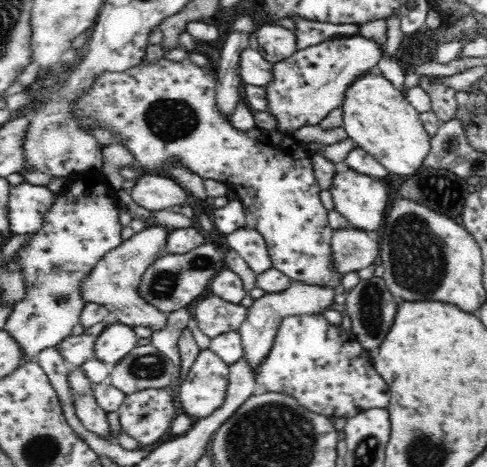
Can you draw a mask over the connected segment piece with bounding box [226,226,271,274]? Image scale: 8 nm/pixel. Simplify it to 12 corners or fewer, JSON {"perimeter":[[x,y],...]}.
{"perimeter":[[246,226],[226,235],[256,274],[271,267],[266,241]]}

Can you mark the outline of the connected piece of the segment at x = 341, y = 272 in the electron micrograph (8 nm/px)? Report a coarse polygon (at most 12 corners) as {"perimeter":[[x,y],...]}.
{"perimeter":[[353,224],[334,228],[340,280],[379,263],[379,241]]}

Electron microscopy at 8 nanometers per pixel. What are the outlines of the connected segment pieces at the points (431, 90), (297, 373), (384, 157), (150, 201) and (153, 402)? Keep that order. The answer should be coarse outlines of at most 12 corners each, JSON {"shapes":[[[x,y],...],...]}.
{"shapes":[[[422,76],[419,88],[430,97],[441,123],[458,118],[458,91],[442,76]],[[290,316],[254,372],[265,392],[348,420],[387,408],[347,325]],[[376,69],[349,85],[343,127],[390,173],[414,175],[430,136]],[[144,174],[132,201],[152,212],[180,206],[186,190],[169,176]],[[169,388],[130,394],[117,410],[121,430],[141,447],[171,436]]]}

